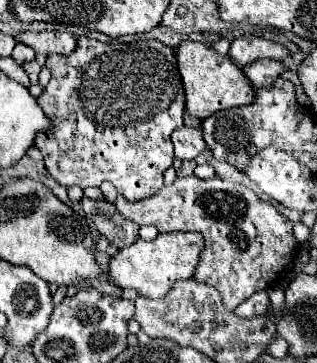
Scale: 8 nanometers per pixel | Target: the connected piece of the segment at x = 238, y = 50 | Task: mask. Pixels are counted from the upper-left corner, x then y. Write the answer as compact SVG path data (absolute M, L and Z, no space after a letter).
M241 37L231 41L229 57L239 65L251 65L257 59L283 61L289 57L289 51L281 43L273 43L261 37Z

